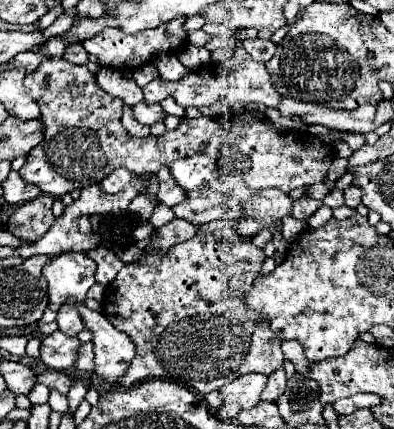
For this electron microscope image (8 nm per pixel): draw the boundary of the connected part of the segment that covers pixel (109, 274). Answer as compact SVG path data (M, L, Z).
M96 247L96 249L90 249L90 251L82 251L82 253L86 257L90 257L92 261L96 261L96 265L98 265L96 281L104 283L104 285L108 285L116 277L116 273L124 267L124 263L112 253L112 249Z

